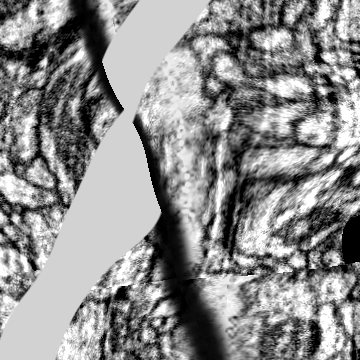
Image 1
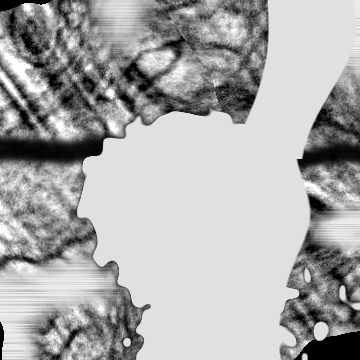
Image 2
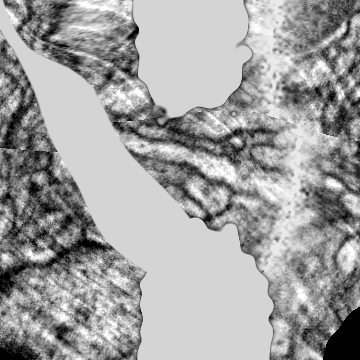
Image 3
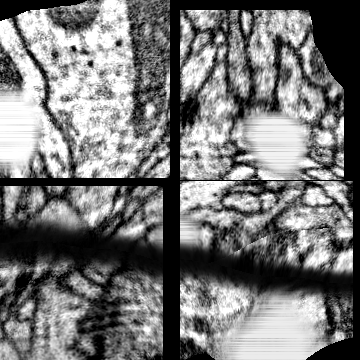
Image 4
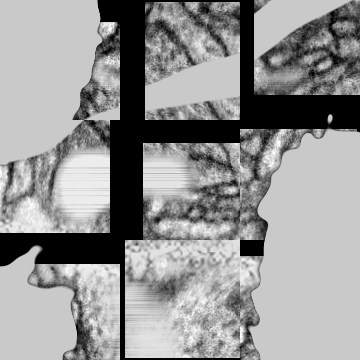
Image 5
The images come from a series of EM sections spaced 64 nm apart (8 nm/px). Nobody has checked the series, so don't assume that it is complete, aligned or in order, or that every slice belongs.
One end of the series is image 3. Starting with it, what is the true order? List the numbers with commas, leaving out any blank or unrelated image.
3, 4, 2, 1, 5

